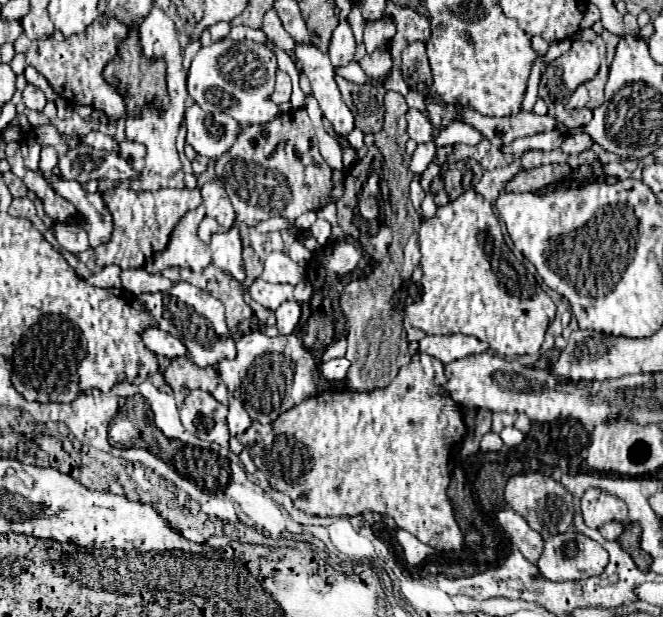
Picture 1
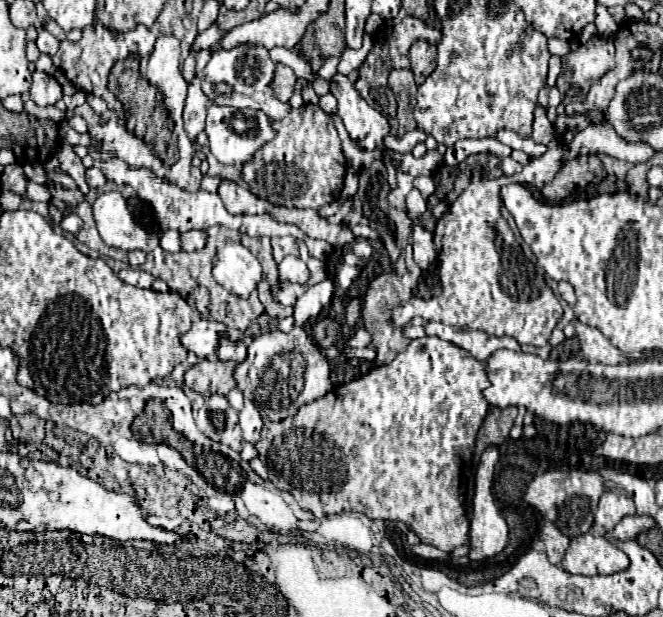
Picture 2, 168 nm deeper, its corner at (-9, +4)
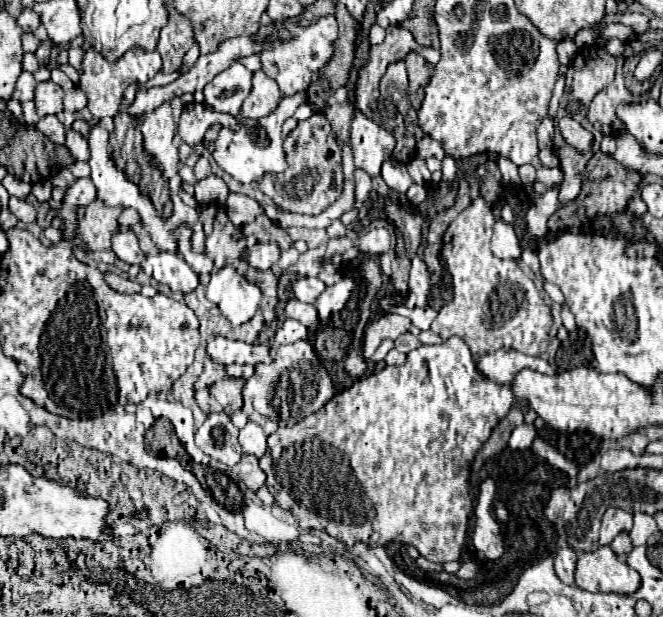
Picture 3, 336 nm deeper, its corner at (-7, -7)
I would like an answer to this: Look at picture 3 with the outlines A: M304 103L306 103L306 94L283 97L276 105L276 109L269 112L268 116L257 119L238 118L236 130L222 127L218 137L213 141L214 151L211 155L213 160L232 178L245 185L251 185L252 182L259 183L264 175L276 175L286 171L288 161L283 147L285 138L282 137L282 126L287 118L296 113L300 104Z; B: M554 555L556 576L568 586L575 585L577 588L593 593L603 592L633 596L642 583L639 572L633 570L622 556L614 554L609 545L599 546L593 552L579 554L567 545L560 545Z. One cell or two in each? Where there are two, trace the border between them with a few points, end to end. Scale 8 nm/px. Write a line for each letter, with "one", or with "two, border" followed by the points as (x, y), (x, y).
A: one
B: two, border (578, 554), (574, 568), (575, 584)

